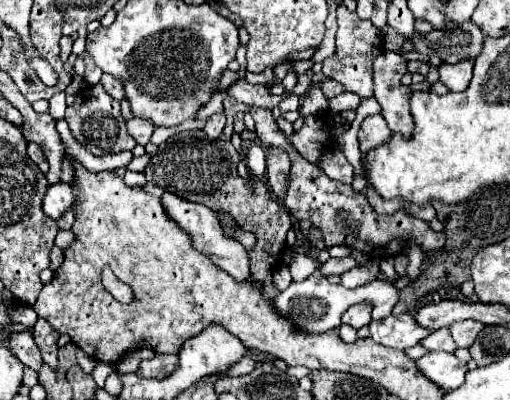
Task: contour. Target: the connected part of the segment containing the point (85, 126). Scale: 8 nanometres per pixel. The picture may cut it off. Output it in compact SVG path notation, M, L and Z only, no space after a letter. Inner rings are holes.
M99 84L83 88L77 94L75 104L67 106L65 120L67 120L69 130L75 136L75 140L95 156L115 154L115 152L121 152L121 150L133 150L135 144L137 144L137 142L133 142L133 138L129 138L129 134L125 130L125 120L121 118L119 102L109 98L109 94L105 94L105 90Z

